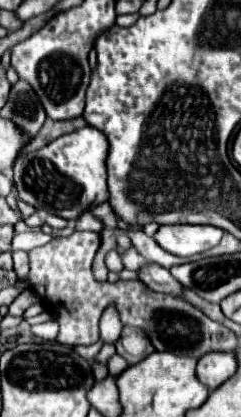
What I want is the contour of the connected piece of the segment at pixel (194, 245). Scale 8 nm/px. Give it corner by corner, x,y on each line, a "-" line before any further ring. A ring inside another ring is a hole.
161,225
155,241
177,257
193,257
219,245
225,231
213,225

